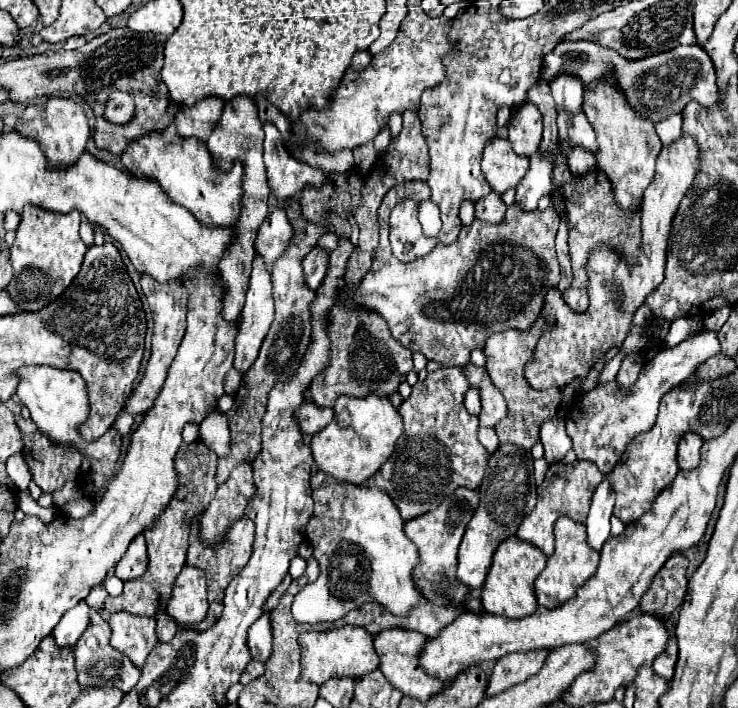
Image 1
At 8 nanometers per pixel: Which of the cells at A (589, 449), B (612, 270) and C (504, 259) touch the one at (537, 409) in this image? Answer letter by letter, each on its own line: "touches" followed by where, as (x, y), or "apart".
A: apart
B: touches (533, 358)
C: touches (507, 330)

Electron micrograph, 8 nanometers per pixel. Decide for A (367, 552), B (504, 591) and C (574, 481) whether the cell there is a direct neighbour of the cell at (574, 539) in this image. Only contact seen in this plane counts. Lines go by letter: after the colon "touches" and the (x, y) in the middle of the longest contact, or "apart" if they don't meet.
A: apart
B: touches (536, 579)
C: touches (553, 529)

